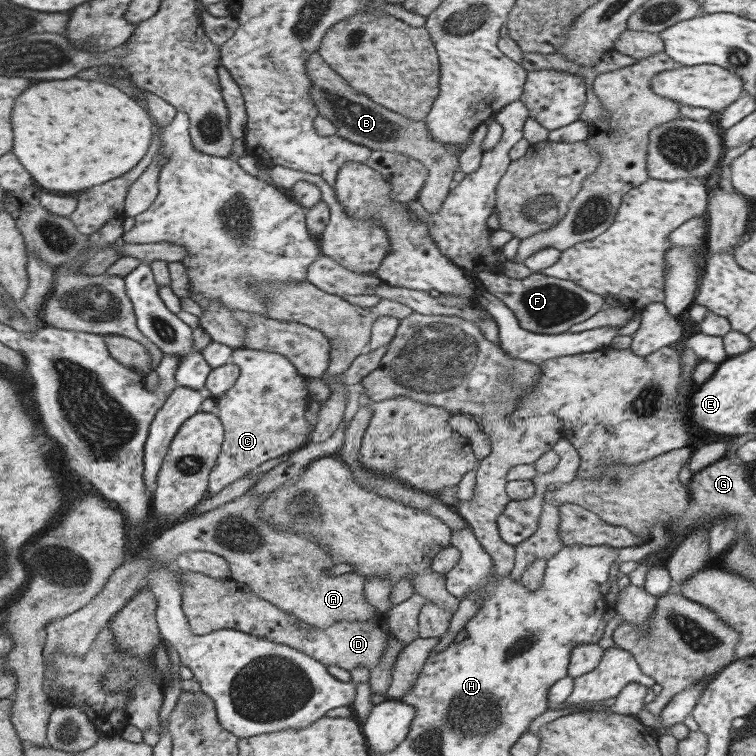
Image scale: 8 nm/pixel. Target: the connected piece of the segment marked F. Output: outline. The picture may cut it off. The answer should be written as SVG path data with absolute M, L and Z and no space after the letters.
M480 272L475 275L474 281L510 310L522 330L539 335L568 332L573 324L584 322L600 312L604 303L604 298L597 294L579 289L567 280L551 278L540 272L533 272L523 279L509 278L501 272Z

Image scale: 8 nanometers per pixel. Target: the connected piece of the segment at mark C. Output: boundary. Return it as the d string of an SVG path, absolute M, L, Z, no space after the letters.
M233 349L230 363L238 367L239 374L233 386L229 387L221 396L217 396L214 408L214 413L222 425L224 434L219 454L217 454L208 476L206 494L209 497L217 494L221 488L225 488L227 484L241 478L249 470L257 468L266 460L288 454L299 449L302 444L307 444L309 431L303 412L309 402L315 403L307 393L304 376L299 374L297 369L279 354L252 349Z

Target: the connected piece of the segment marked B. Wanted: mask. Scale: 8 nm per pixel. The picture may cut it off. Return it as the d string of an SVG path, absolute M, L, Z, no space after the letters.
M313 52L307 58L305 71L307 71L307 77L312 85L309 95L311 95L313 105L317 107L317 116L321 115L329 120L335 126L341 139L365 146L371 151L399 152L403 156L419 160L427 168L428 173L415 199L429 214L439 210L439 205L443 202L448 190L454 185L451 180L453 172L458 170L458 156L453 146L431 139L423 120L413 121L387 107L379 106L372 99L365 98L365 95L357 94L317 52Z

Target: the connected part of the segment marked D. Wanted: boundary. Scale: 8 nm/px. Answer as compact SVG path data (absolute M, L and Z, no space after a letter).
M185 571L181 575L183 586L180 589L180 608L189 622L189 630L197 635L203 636L209 631L219 629L238 630L255 637L267 639L274 643L285 644L293 647L301 652L308 654L309 657L317 660L317 662L327 665L337 665L337 667L345 670L353 670L353 668L375 668L375 664L379 664L381 656L383 656L383 648L389 644L389 640L393 640L394 636L391 629L385 622L385 616L380 612L379 617L369 618L367 621L335 621L333 626L325 628L299 627L295 621L289 619L288 613L277 608L275 605L258 597L249 587L242 582L229 579L213 579L201 573Z

